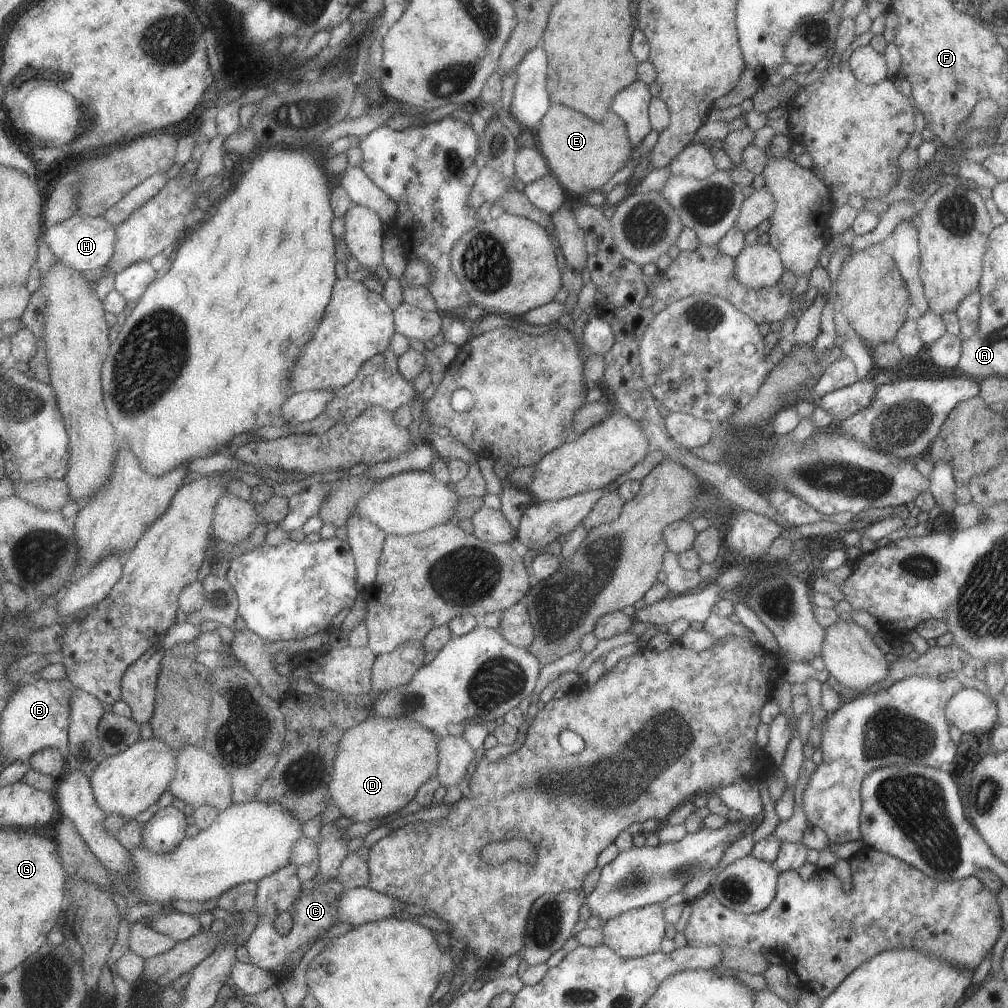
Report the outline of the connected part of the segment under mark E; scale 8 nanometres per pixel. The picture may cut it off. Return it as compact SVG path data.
M553 104L544 118L538 140L539 148L547 157L553 174L572 194L584 197L607 185L627 165L634 152L627 136L627 124L618 114L609 111L603 122L595 122L584 112L564 104Z

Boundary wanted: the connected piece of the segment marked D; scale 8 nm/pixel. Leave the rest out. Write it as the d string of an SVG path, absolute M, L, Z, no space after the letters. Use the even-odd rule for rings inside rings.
M375 715L361 726L352 728L339 743L330 784L331 800L345 817L356 823L390 817L416 800L424 784L439 775L440 756L439 734L409 717L392 719Z

